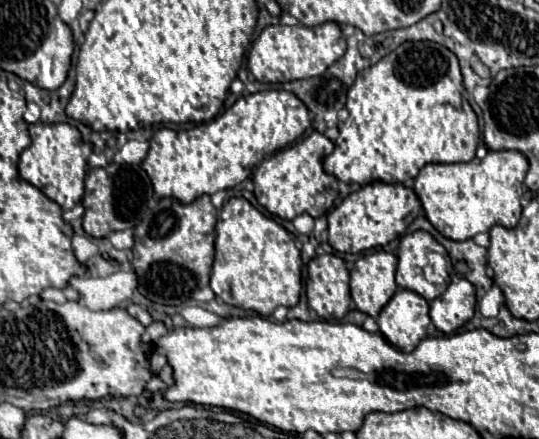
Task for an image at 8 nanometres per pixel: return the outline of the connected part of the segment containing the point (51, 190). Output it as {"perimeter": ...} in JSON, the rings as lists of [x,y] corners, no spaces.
{"perimeter":[[[34,123],[30,125],[30,137],[32,145],[20,155],[20,177],[44,191],[62,209],[72,209],[84,195],[86,159],[92,153],[92,145],[82,141],[80,131],[68,123]]]}

